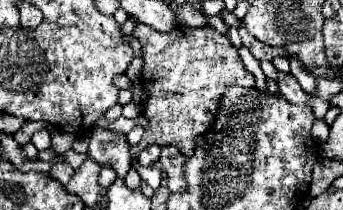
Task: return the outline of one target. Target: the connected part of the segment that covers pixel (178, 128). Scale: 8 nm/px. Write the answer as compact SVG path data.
M136 21L134 37L142 45L142 87L148 95L142 115L148 119L148 127L140 143L130 147L130 155L138 161L134 155L156 143L160 147L174 145L184 157L190 157L198 139L210 131L226 87L254 87L254 75L246 71L240 53L230 45L228 37L212 31L212 27L176 25L172 31L160 33Z

